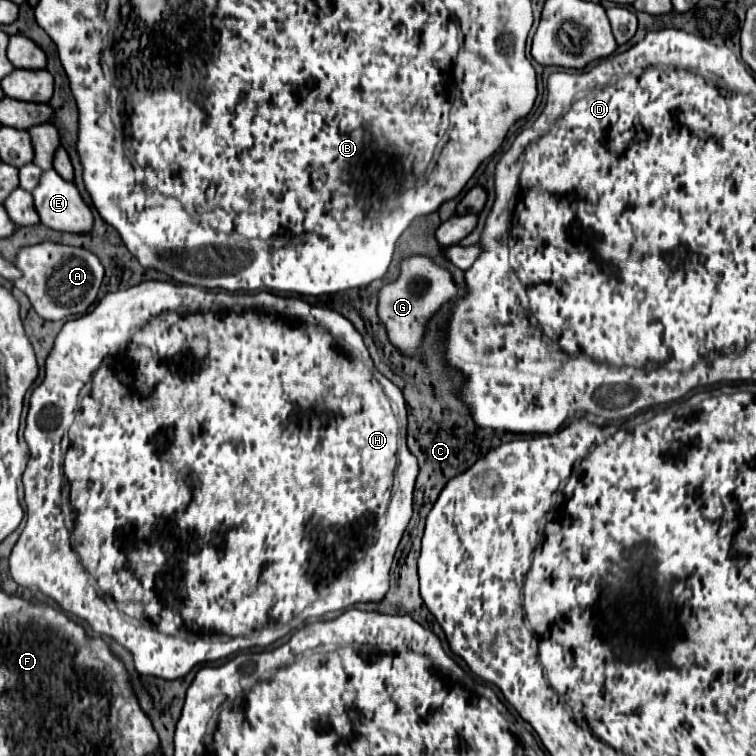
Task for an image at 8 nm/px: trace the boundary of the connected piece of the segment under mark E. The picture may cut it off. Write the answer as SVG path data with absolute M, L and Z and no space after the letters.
M45 170L31 192L35 210L45 226L63 232L91 230L91 210L73 182L63 180L55 170Z

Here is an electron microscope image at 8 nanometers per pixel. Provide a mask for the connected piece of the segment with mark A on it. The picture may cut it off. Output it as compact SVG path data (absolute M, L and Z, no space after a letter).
M39 242L39 244L23 246L23 248L17 250L13 264L23 272L21 278L13 280L15 288L25 292L25 296L31 302L31 306L35 308L35 312L43 320L61 320L61 318L67 318L67 316L81 316L81 314L85 314L87 308L95 302L95 298L99 294L101 280L103 280L103 266L101 266L99 258L93 252L89 252L85 248L77 248L77 246L57 244L57 242Z

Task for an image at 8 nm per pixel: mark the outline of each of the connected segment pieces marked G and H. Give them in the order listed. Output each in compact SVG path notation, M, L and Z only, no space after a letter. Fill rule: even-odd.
M413 256L403 260L399 278L393 284L385 284L379 294L379 316L387 326L389 340L401 350L401 354L405 356L415 354L423 336L425 322L453 296L455 296L455 284L445 268L433 264L433 260L423 256Z
M153 280L127 290L109 292L91 312L65 322L47 356L45 378L31 394L25 428L29 462L23 474L27 524L9 556L11 578L23 588L33 588L53 598L65 612L83 618L95 634L111 636L131 652L139 674L175 680L201 662L223 660L253 646L269 646L299 628L305 618L347 610L357 602L379 602L387 594L393 554L411 518L413 482L419 473L417 458L407 447L406 429L407 408L401 389L377 372L363 336L335 310L323 310L299 298L281 298L267 292L211 292L199 286ZM66 434L67 452L63 452L61 440ZM63 476L71 484L71 504L75 510L71 546L61 512ZM363 526L365 530L379 530L377 540L367 548L359 548L357 542L363 534ZM313 530L319 534L319 550L315 550L315 540L311 538Z

